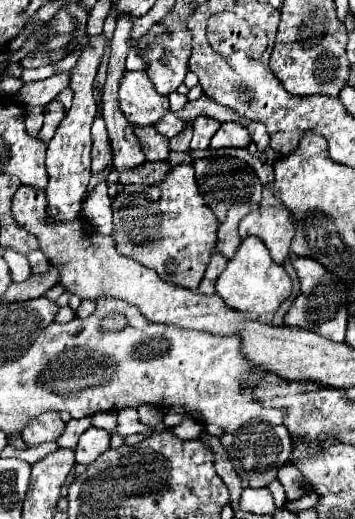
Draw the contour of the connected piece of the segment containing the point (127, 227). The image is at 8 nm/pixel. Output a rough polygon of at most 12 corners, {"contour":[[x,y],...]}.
{"contour":[[191,164],[113,200],[117,250],[195,290],[217,218]]}

